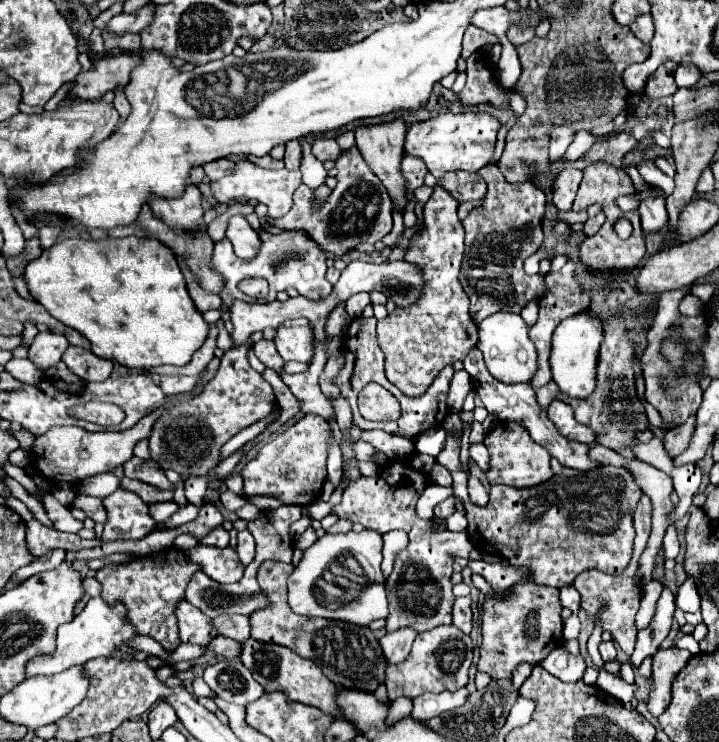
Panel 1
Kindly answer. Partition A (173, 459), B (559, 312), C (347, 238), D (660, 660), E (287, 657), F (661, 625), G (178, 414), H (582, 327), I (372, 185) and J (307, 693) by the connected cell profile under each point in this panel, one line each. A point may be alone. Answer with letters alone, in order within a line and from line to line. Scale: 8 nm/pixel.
A G
B
C I
D
E J
F
H

